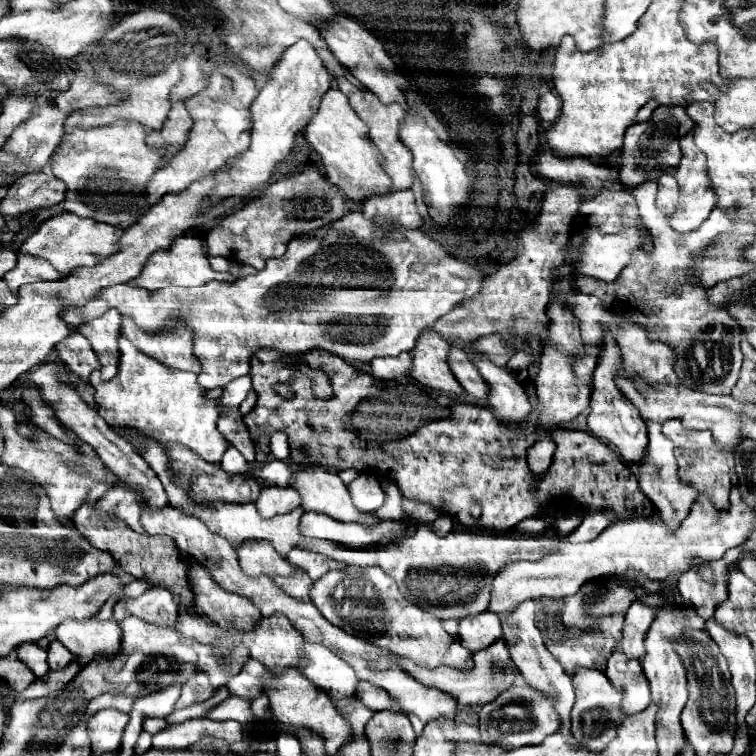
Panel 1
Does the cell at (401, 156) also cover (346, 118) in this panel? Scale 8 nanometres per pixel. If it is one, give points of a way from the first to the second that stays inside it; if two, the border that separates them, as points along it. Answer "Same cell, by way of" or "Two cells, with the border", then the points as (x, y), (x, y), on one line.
Two cells, with the border (348, 99), (350, 106), (356, 111), (356, 114), (367, 123), (369, 137), (383, 154), (383, 157), (385, 157), (385, 169), (387, 170)

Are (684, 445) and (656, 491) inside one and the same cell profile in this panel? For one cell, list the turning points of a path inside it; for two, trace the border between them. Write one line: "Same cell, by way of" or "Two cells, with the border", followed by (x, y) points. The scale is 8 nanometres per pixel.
Two cells, with the border (662, 425), (664, 436), (674, 443), (675, 455), (678, 457), (677, 473), (680, 480), (685, 485), (695, 488), (699, 493)

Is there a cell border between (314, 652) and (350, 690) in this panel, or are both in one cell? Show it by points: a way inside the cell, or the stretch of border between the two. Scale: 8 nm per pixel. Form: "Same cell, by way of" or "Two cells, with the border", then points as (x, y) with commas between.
Same cell, by way of (329, 674)

